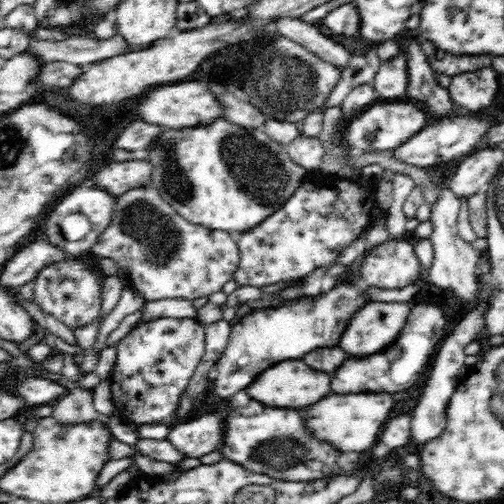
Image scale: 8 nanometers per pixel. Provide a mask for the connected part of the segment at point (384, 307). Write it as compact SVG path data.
M372 301L360 308L352 322L348 324L346 332L339 340L339 347L351 358L370 356L386 350L398 340L399 333L403 330L410 316L408 302L378 302Z

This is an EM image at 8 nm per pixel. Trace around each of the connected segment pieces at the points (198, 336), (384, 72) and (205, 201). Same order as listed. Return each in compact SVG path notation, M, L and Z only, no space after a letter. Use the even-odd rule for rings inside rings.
M158 318L152 320L129 334L116 344L115 365L111 372L110 390L112 400L119 411L119 416L134 425L155 423L175 418L180 396L184 394L190 378L194 374L200 359L205 353L204 325L193 318Z
M402 52L379 67L372 84L383 101L393 101L406 95L410 83L408 66L406 54Z
M224 117L215 118L206 124L199 124L195 127L188 128L170 128L160 127L160 134L156 138L152 138L152 142L146 146L146 162L152 164L150 169L151 185L160 192L165 201L168 201L188 222L192 224L204 225L205 227L224 230L231 234L238 231L248 230L267 216L270 216L276 209L279 209L285 200L304 182L306 177L306 169L296 164L287 154L286 150L282 149L278 143L270 139L261 128L248 127L244 128L232 121L226 120Z

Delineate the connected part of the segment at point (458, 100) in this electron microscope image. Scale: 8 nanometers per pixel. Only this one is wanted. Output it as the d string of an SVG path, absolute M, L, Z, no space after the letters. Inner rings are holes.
M490 66L452 77L447 89L452 102L462 112L475 113L486 110L494 102L498 86L498 75Z

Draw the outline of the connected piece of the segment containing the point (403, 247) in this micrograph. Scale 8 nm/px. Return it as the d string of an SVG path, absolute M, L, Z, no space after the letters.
M391 236L365 251L359 271L368 288L394 290L414 282L420 265L412 244Z

